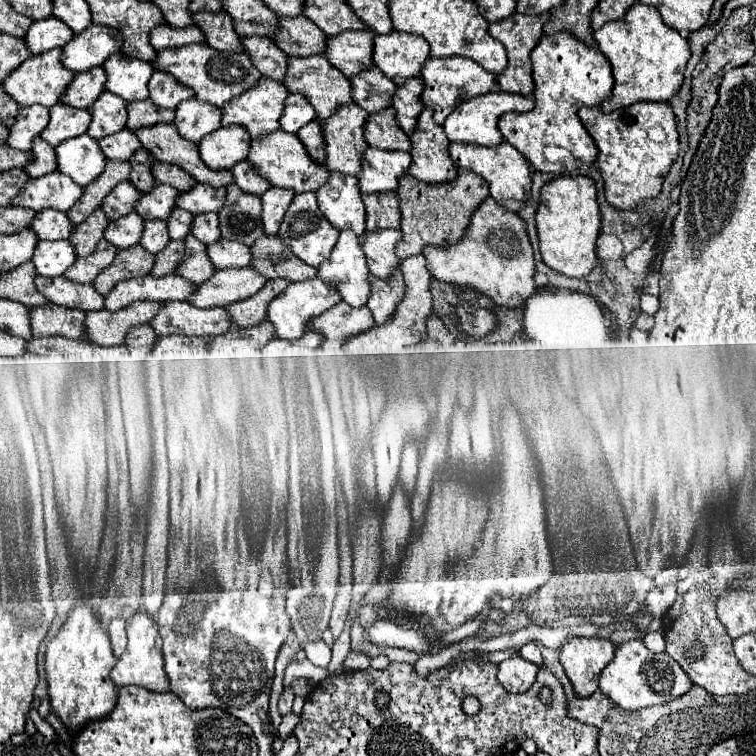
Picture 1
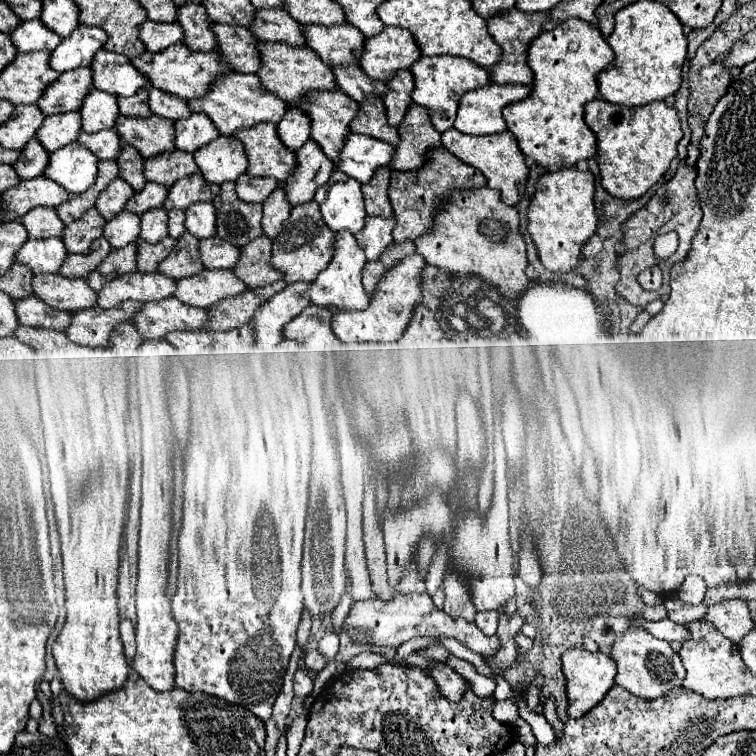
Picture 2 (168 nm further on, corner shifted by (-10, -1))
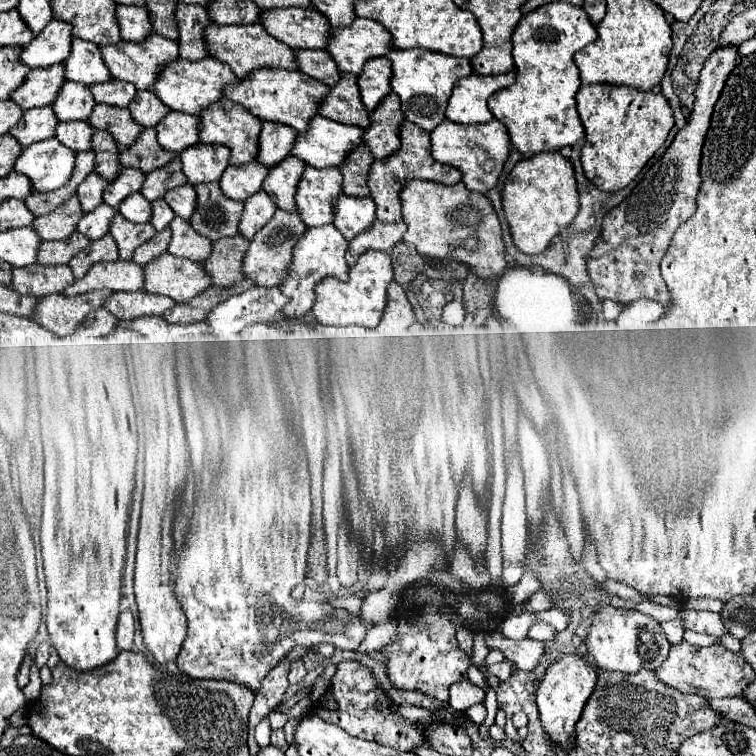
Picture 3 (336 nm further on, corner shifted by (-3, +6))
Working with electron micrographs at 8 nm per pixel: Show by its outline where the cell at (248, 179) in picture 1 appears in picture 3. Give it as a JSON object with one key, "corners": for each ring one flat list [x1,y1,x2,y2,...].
{"corners":[[251,161,247,165,229,165,219,181,221,191,225,197,235,201,245,201,257,191,261,191,261,183,267,177,269,169,265,165,259,165,257,161]]}

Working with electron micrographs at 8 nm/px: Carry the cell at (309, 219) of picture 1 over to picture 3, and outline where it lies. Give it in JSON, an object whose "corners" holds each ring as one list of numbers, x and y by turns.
{"corners":[[277,209,275,215,271,217,271,221,259,229,259,233,255,233,255,237,251,239,251,245,243,257,243,273,247,279,255,281,255,287,273,287,279,285,279,281,285,277,287,273,287,265,291,263,291,253,293,253,293,245,295,241,301,237,301,233,305,233,305,223,297,217,297,211,287,213]]}

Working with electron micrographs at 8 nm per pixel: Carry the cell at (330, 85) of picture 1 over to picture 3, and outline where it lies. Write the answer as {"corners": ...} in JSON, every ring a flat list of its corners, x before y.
{"corners":[[211,23,205,27,203,39,207,43,209,55,217,61,223,61,231,67,231,71,241,79,253,69,261,67,281,67,281,69,297,69,295,51,285,43,271,37,259,23,257,25,217,25]]}

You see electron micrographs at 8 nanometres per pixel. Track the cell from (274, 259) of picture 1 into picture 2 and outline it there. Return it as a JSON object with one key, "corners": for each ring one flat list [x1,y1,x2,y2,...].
{"corners":[[260,236,242,248,242,258,238,266,234,266,234,272,250,288,268,286,284,278,280,276,280,272,276,272,276,268,272,268,270,260,272,260,272,238]]}

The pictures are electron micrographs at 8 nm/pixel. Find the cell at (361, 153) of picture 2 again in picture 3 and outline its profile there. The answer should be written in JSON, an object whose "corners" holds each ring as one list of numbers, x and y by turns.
{"corners":[[315,115,313,121,309,121,309,129,297,133,289,155,311,167,339,167,349,151,363,143,361,135,363,129,359,127,341,125]]}

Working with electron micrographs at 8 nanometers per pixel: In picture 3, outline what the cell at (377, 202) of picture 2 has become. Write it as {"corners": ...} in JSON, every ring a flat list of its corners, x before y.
{"corners":[[359,145,349,153,345,165,339,167,343,175,343,193,351,197,369,197,369,187,367,187,367,173,373,163,373,155,365,145]]}

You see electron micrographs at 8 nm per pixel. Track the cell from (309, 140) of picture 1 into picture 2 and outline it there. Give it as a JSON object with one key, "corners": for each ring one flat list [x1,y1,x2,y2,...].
{"corners":[[312,138,296,152,296,170,286,182,286,194,292,206,310,202,316,190,328,180,334,170,332,160,320,152,318,144,312,144]]}

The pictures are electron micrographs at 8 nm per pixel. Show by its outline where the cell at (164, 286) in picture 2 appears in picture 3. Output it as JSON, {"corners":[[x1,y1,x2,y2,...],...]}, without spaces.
{"corners":[[101,261,85,273,85,277,75,279,69,289,63,291,67,297,75,297,93,289,113,289,113,291,141,291,143,289,143,267,133,261]]}

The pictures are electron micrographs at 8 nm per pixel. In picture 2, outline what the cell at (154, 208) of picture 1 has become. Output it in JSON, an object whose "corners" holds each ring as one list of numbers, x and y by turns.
{"corners":[[148,182,142,192,134,194,128,200,126,210,134,212,134,214,144,214,152,208,164,208,166,198,168,198,168,188,164,188,162,184,156,184,156,182]]}

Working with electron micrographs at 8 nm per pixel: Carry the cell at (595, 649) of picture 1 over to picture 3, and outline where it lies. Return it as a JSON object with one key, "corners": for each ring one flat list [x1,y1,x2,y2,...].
{"corners":[[565,655,555,665,551,665,545,673,545,677,539,683,537,689,537,707,539,707,539,719,543,731,549,735,549,741,553,747,559,747,563,751,575,749,575,723,581,717,581,711,593,693,597,681,595,667,589,667,589,663,581,657]]}

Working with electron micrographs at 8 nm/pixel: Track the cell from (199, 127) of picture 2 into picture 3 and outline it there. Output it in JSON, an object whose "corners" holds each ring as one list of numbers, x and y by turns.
{"corners":[[171,111,155,129,161,149,171,153,181,153,183,149,199,143,199,119,189,113]]}

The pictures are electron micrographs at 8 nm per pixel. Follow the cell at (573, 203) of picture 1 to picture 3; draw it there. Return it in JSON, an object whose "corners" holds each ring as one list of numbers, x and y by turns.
{"corners":[[545,151,521,159,509,173,509,179,503,183,501,203,513,245,527,255,543,253,559,229,567,227,579,211,577,183,571,161,565,159,559,151]]}

